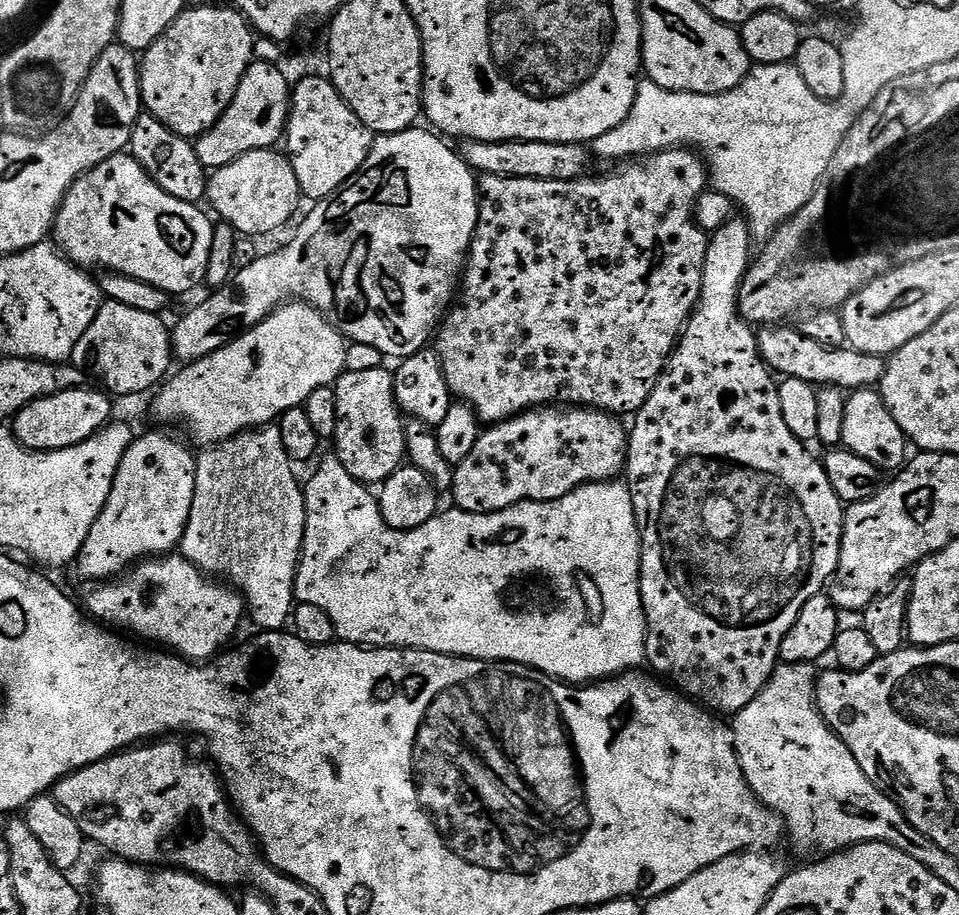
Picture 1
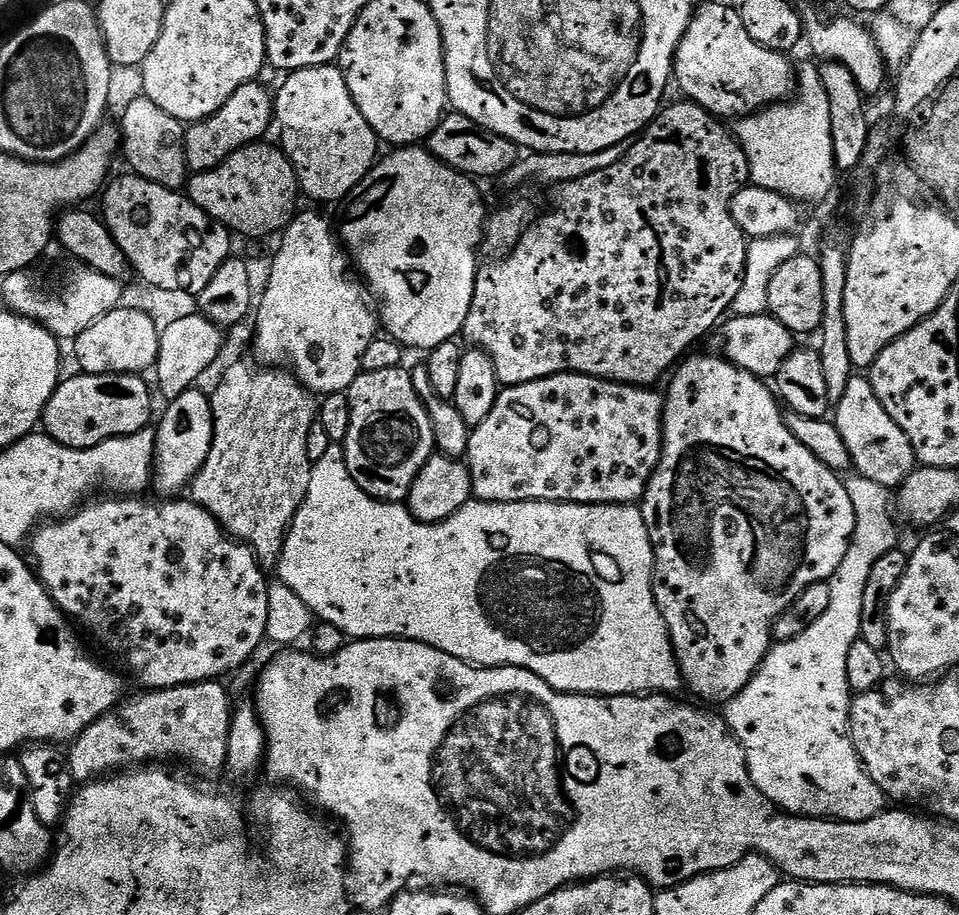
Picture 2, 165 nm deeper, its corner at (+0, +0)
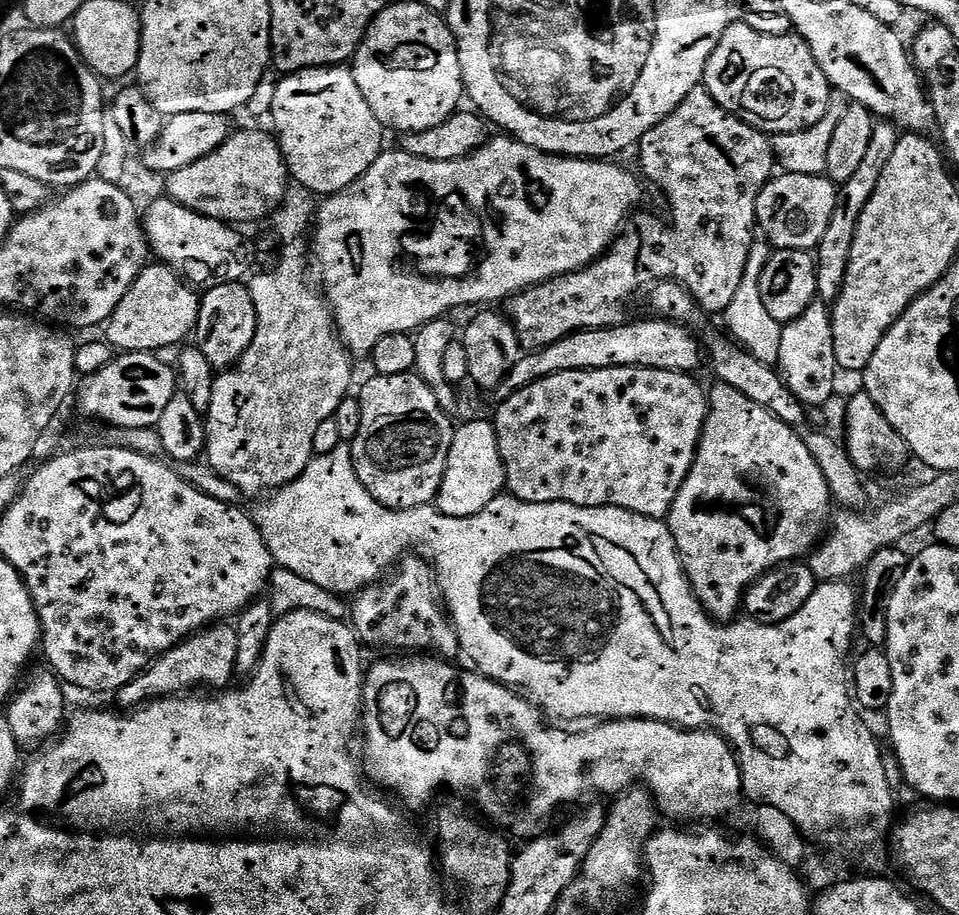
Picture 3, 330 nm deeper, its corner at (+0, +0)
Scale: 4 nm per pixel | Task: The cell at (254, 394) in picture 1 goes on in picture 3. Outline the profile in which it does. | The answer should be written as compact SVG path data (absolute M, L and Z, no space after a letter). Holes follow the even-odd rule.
M507 134L497 137L497 140L496 137L489 139L483 148L471 156L450 162L434 162L411 156L402 150L381 151L380 157L370 166L370 170L366 170L366 174L359 176L346 191L336 192L317 207L314 231L316 230L316 260L320 263L320 276L324 279L322 295L332 310L340 343L353 357L367 357L374 346L378 346L380 339L386 338L386 334L415 333L422 325L452 314L448 312L455 308L468 308L471 304L492 306L495 305L492 304L495 300L507 301L525 288L544 284L547 280L566 276L582 270L588 264L596 263L612 247L612 241L620 235L626 221L637 211L641 181L636 181L626 169L619 168L616 162L605 162L600 158L553 156L526 146L520 140L513 140Z

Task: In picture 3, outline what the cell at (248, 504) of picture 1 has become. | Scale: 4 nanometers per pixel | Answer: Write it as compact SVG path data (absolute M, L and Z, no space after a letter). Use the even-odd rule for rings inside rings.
M288 256L273 272L264 272L261 276L253 275L250 280L254 306L256 307L256 317L258 326L254 334L254 342L246 350L246 354L241 358L235 368L217 375L214 394L210 398L210 406L206 413L204 429L206 430L206 463L216 475L232 484L237 493L248 496L256 496L263 488L275 490L283 488L285 484L294 482L306 470L306 466L312 461L314 455L314 433L318 431L318 426L322 422L333 419L338 410L339 403L350 396L348 387L352 384L352 363L353 357L349 355L336 330L336 321L332 319L332 310L328 306L328 301L324 299L321 289L316 288L308 281L308 272L304 269L304 260L300 256Z

